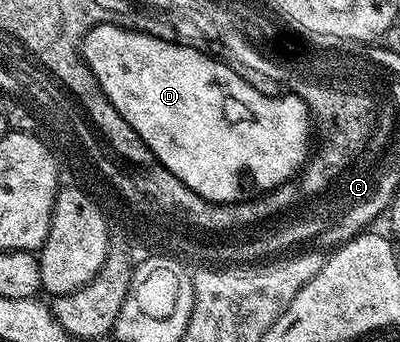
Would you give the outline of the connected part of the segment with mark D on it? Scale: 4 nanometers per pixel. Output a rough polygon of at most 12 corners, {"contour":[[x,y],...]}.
{"contour":[[116,23],[97,89],[207,198],[292,182],[311,114]]}

